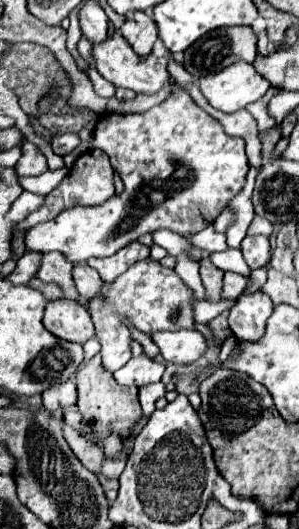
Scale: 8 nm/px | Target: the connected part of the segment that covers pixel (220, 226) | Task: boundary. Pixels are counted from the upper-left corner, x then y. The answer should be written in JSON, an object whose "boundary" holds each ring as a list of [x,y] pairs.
{"boundary":[[[225,208],[215,220],[213,220],[213,228],[215,228],[215,232],[225,232],[231,224],[233,224],[233,218],[235,218],[235,214],[233,214],[233,210],[229,210],[229,208]]]}

